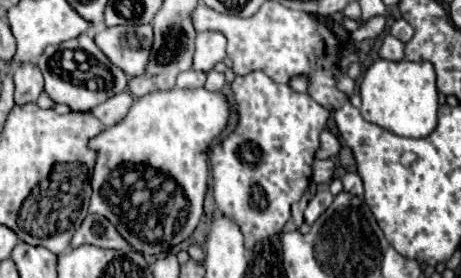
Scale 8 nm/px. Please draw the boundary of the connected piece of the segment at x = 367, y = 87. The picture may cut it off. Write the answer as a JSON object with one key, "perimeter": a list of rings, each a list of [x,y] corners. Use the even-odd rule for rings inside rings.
{"perimeter":[[[376,59],[360,83],[362,97],[362,115],[366,121],[380,125],[386,131],[392,131],[402,137],[426,137],[436,127],[438,113],[438,89],[436,89],[436,71],[428,61],[388,61]]]}

